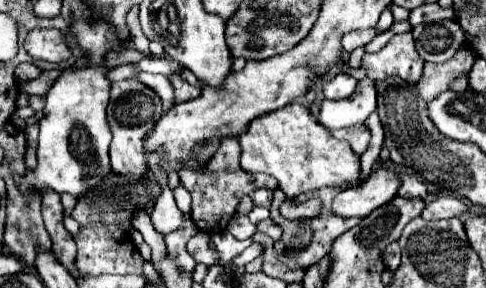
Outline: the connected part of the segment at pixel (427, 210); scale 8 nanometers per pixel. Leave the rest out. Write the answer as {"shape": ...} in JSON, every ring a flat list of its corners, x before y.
{"shape":[[436,197,434,201,426,203,422,211,422,219,450,219,458,217,466,211,466,205,456,197]]}

